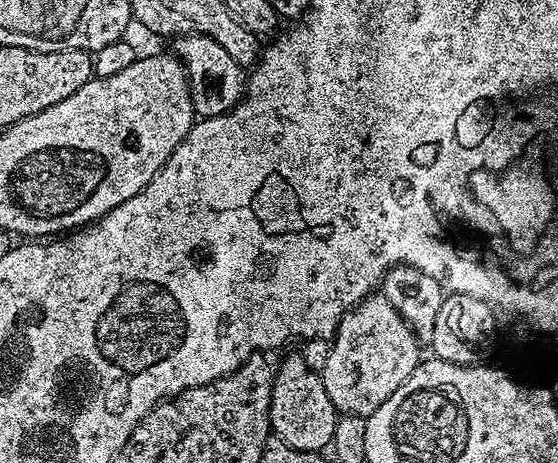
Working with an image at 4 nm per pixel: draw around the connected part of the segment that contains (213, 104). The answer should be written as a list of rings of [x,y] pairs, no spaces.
[[[184,34],[174,40],[174,54],[184,63],[190,83],[191,102],[200,118],[216,117],[231,112],[246,93],[247,73],[244,66],[226,54],[219,43],[199,34]]]

